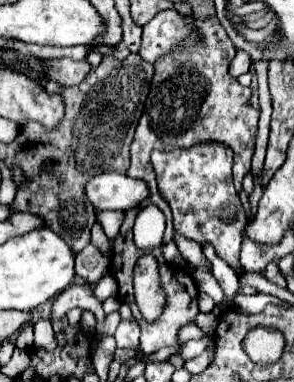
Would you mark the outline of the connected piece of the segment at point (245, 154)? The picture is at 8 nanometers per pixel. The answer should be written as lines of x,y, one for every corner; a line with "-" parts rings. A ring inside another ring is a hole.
215,17
207,21
195,21
195,23
197,23
197,29
201,31
201,41
187,39
175,51
155,61
155,75
151,81
151,91
143,109
143,117
135,131
135,139
131,143
131,167
127,169
129,177
147,181
151,189
151,195
147,201
143,201
143,205
153,203
165,215
166,230
163,243
168,243
173,239
172,212
163,199
163,195
159,195
155,171
149,161
149,153
141,155
141,143
153,143
153,139
163,139
163,143
201,143
201,141
227,143
234,153
232,175
238,194
242,191
242,181
245,175
251,173
251,157
255,149
259,111
247,105
251,97
251,89
241,87
237,79
231,77
225,69
229,67
237,51
231,39
227,37
225,29
-
225,90
235,91
225,95

